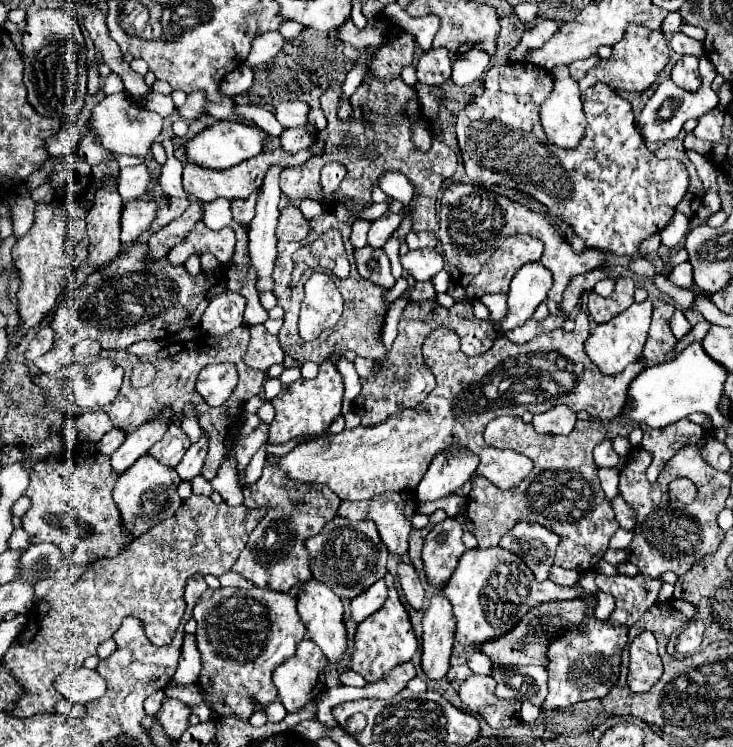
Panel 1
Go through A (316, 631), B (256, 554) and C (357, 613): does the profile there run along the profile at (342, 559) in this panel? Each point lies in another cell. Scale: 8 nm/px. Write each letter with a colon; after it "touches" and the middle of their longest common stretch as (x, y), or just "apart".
A: touches (328, 586)
B: touches (308, 550)
C: touches (367, 588)

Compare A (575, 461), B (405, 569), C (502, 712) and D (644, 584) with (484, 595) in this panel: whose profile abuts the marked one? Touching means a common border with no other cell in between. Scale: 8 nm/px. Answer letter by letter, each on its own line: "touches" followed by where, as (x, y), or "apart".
A: touches (487, 548)
B: apart
C: apart
D: touches (594, 581)

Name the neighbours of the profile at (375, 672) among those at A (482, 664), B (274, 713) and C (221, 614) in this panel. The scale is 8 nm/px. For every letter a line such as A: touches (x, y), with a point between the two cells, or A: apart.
A: apart
B: apart
C: apart

